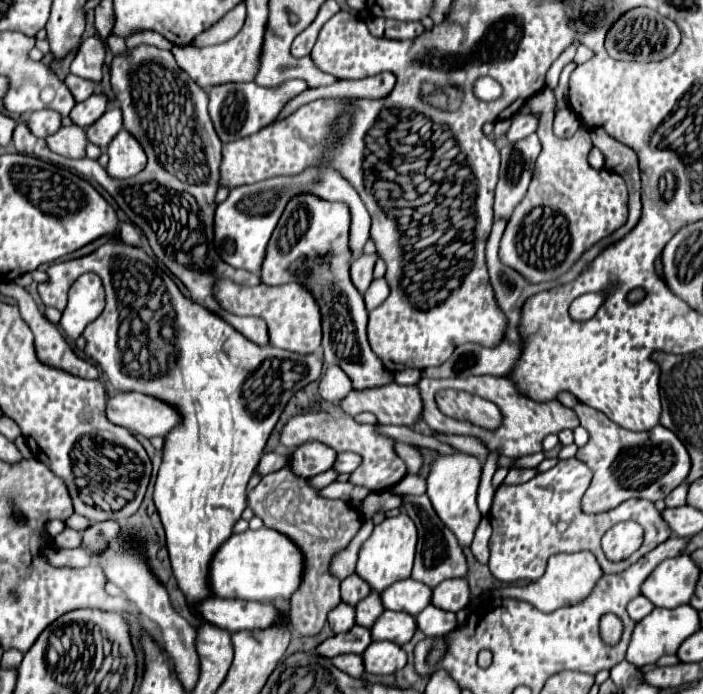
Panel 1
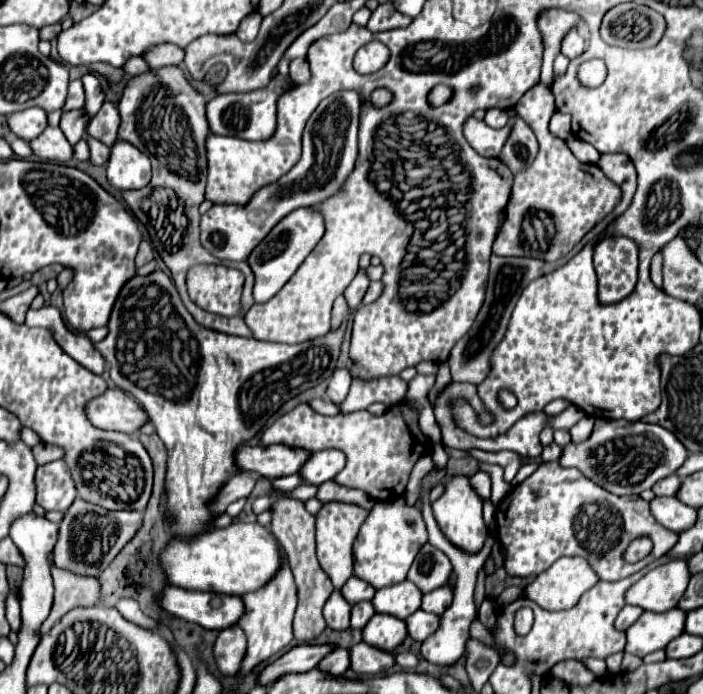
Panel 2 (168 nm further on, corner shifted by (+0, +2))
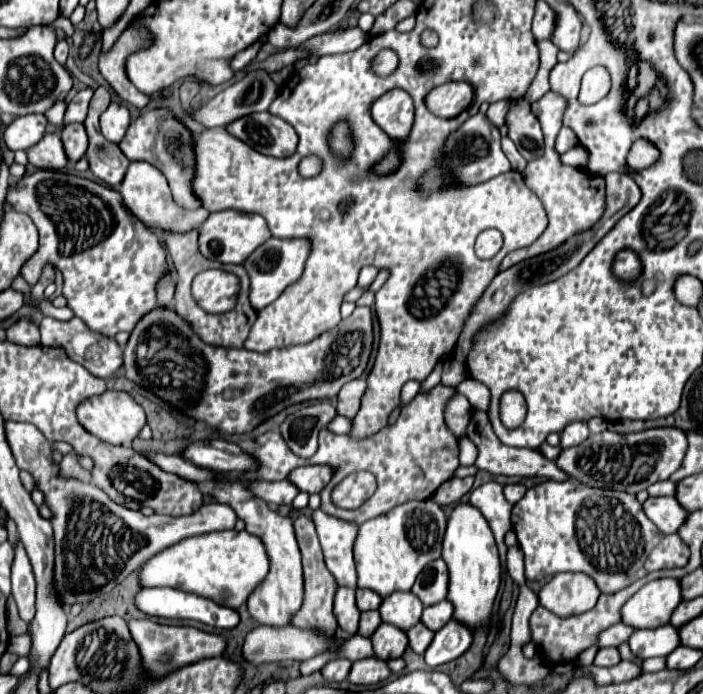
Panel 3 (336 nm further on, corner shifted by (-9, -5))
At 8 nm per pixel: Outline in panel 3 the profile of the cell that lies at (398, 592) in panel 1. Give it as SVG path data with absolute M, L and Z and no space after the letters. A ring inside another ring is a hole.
M393 592L391 596L383 598L379 612L383 622L393 624L407 632L411 626L415 626L421 620L423 604L411 592Z

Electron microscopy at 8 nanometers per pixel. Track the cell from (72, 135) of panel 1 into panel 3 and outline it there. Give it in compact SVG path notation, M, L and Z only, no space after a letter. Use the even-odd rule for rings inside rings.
M45 134L35 146L27 150L27 158L35 168L61 170L67 166L67 156L59 134Z

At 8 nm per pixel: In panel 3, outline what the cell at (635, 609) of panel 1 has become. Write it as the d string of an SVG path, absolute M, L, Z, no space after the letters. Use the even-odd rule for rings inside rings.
M623 622L607 628L605 632L601 632L601 636L597 638L597 646L603 648L603 646L619 646L621 642L629 640L629 636L633 634L635 630L631 626L625 626Z

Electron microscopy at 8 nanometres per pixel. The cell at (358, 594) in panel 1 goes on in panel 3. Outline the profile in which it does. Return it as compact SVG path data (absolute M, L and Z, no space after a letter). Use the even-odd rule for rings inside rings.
M357 590L357 606L359 610L377 610L381 606L381 596L373 590Z

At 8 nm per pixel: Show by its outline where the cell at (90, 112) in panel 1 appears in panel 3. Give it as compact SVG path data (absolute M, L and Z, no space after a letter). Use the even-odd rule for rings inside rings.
M83 124L65 126L63 132L61 132L61 140L63 140L63 148L65 148L65 154L67 154L69 162L77 162L79 158L85 156L87 134L85 134Z

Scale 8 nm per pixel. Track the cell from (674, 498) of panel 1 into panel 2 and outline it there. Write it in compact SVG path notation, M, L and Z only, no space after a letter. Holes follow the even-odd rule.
M670 475L670 477L662 479L662 481L658 481L658 483L652 487L652 491L654 491L658 497L660 497L660 495L664 495L664 497L676 497L680 485L682 485L682 481L678 479L678 475Z

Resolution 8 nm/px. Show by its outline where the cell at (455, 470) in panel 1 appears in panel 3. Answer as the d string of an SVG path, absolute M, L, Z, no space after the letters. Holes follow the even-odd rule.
M457 504L449 516L443 538L443 560L449 568L447 600L453 604L453 620L475 630L491 628L495 598L501 586L501 560L493 532L485 516L469 504Z

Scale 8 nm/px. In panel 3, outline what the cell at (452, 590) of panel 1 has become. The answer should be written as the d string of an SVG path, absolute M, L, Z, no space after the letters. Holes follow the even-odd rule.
M443 600L443 602L433 604L433 606L427 606L427 608L423 610L421 622L423 622L427 628L431 628L433 632L437 632L439 628L443 628L443 626L451 620L451 616L453 616L453 606L451 606L447 600Z

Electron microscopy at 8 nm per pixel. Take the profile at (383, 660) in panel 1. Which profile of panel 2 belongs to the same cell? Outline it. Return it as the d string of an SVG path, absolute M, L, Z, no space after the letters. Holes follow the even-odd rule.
M364 641L356 643L350 649L350 659L352 659L352 669L356 673L366 673L366 675L380 675L396 665L392 651L372 647Z

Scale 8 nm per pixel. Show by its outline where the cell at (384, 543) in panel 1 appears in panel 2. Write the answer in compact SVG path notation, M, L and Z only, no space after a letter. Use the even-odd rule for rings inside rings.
M402 497L392 501L376 501L354 541L354 575L370 583L374 589L396 585L406 579L418 549L426 541L428 533L420 509L408 507Z

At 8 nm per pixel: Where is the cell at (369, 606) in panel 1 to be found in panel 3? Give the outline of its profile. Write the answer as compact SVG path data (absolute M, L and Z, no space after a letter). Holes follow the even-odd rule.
M371 610L371 612L361 612L361 620L359 620L359 634L361 636L371 636L375 630L377 630L377 626L381 624L381 616L379 616L379 612L377 610Z

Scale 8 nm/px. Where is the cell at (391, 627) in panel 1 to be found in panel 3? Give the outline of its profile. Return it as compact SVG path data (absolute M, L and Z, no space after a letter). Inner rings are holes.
M381 624L377 628L377 632L371 636L371 642L373 642L373 650L375 650L377 658L381 658L381 660L401 658L407 648L407 634L403 630L399 630L397 626Z

